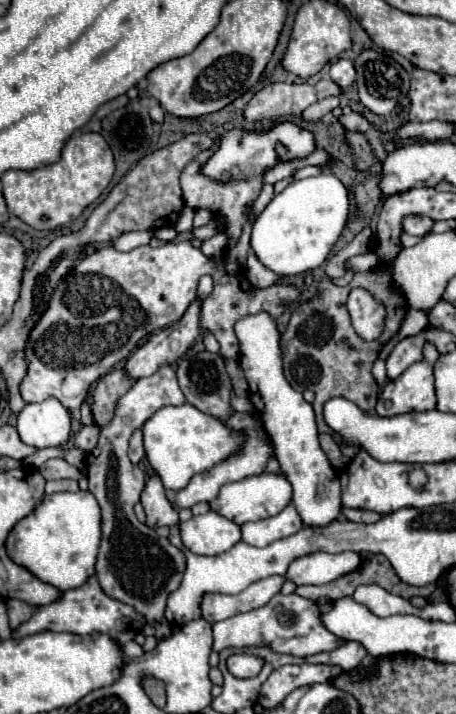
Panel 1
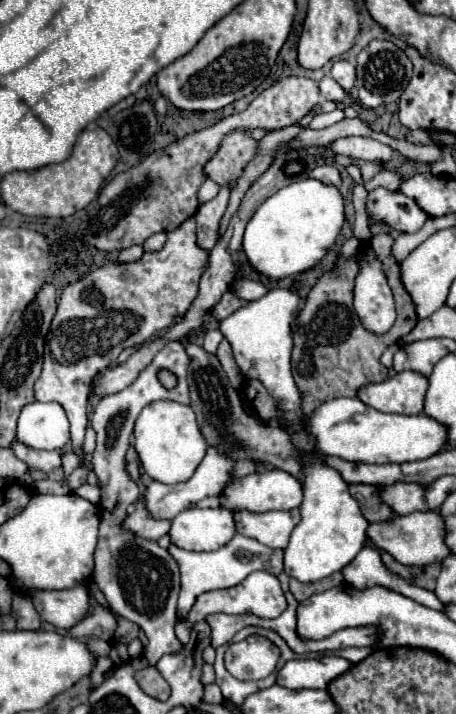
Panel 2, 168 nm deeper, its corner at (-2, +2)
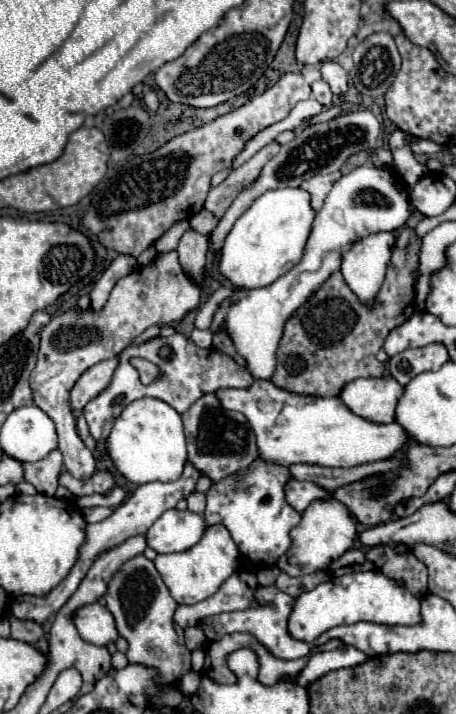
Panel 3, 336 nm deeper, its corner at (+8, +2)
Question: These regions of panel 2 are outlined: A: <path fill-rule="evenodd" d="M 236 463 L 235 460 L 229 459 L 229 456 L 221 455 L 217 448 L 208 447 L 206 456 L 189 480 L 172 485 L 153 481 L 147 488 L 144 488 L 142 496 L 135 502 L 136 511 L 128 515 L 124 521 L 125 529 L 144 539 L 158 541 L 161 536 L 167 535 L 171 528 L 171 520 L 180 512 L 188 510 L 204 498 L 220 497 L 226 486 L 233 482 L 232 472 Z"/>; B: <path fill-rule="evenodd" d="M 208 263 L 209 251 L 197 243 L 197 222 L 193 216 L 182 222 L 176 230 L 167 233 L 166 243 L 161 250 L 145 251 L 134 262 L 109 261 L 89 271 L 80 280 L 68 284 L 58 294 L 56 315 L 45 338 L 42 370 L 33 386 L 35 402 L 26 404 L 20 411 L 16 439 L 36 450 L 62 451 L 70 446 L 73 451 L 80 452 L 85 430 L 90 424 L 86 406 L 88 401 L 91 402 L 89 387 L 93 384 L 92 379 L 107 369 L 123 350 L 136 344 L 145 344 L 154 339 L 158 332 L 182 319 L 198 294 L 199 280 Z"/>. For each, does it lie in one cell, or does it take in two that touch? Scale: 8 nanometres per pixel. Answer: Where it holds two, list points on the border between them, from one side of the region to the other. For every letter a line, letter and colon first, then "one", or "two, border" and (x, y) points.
A: two, border (142, 496), (144, 505), (151, 515), (156, 518), (167, 518), (170, 521)
B: two, border (35, 401), (52, 400), (62, 406), (68, 421), (70, 445)

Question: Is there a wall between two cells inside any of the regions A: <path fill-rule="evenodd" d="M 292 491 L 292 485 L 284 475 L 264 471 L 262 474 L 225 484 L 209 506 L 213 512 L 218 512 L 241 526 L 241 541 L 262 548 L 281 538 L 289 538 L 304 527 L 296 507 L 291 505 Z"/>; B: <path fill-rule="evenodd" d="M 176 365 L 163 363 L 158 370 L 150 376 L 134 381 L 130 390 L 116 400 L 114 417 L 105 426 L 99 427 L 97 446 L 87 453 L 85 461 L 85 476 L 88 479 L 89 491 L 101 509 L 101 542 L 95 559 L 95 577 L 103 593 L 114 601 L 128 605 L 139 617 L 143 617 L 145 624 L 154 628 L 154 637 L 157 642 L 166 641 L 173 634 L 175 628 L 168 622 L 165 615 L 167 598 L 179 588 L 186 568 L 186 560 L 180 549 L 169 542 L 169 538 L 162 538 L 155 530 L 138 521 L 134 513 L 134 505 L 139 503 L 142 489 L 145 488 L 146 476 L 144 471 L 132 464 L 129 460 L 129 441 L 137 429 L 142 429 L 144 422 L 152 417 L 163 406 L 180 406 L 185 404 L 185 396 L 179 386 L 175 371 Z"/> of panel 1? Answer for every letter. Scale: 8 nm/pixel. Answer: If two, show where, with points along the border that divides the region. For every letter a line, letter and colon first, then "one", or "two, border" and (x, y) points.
A: two, border (290, 505), (287, 505), (276, 515), (246, 521), (241, 527)
B: one

